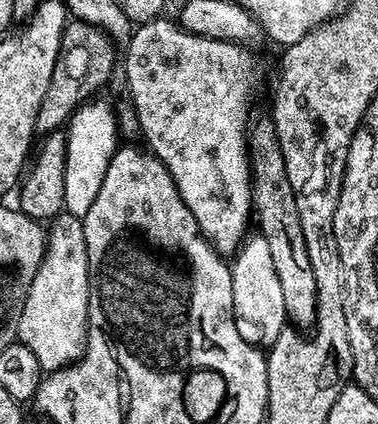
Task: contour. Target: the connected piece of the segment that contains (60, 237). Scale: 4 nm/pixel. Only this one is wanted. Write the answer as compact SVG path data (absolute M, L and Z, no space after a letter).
M62 211L48 225L45 257L27 290L23 314L19 314L17 340L39 358L42 373L58 372L77 363L85 353L89 329L89 263L83 219Z

